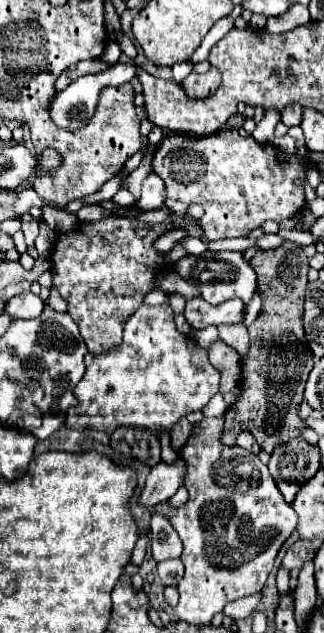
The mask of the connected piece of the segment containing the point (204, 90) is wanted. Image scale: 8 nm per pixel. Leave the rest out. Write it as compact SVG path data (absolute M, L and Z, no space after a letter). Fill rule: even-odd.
M210 68L206 74L194 74L192 72L180 84L190 98L202 100L202 98L210 96L220 86L220 72L216 72L216 68Z

